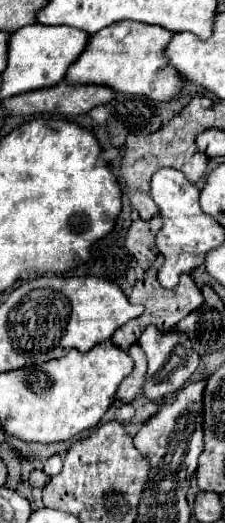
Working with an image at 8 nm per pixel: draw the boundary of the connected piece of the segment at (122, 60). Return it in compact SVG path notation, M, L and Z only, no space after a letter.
M119 21L89 37L83 53L67 69L63 81L105 85L117 93L145 95L155 101L169 101L183 85L177 71L165 61L163 49L171 39L171 31L157 25L137 21Z

